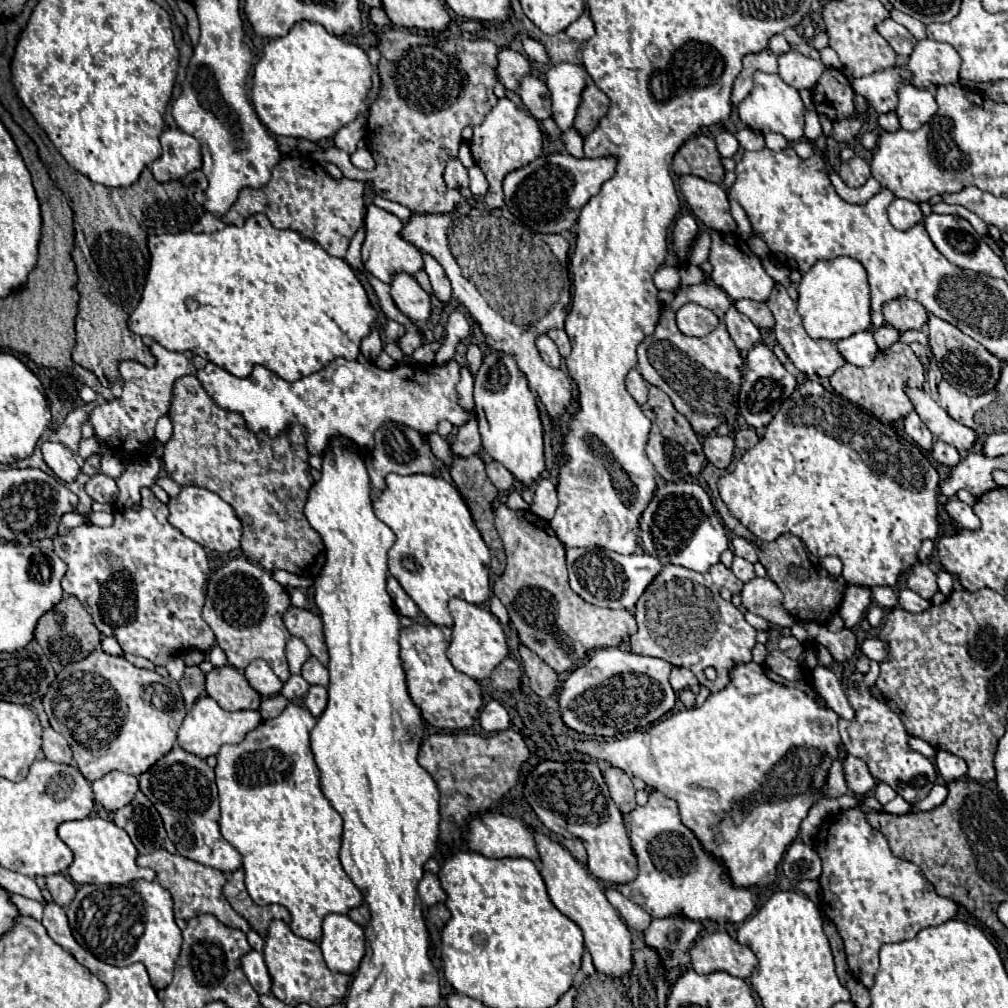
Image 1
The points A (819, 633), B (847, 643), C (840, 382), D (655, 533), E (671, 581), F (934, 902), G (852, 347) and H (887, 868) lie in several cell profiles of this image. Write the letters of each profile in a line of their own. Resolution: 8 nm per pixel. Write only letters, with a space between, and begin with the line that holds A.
A B
C
D
E
F H
G

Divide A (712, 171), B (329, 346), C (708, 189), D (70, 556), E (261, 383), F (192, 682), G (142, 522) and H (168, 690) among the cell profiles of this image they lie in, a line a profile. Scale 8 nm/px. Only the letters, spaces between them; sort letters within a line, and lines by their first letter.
A
B
C
D G
E
F
H

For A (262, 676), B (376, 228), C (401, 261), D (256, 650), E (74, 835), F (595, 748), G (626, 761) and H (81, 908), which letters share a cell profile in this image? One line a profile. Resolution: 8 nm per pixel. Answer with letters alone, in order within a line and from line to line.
A
B C
D
E
F G
H

